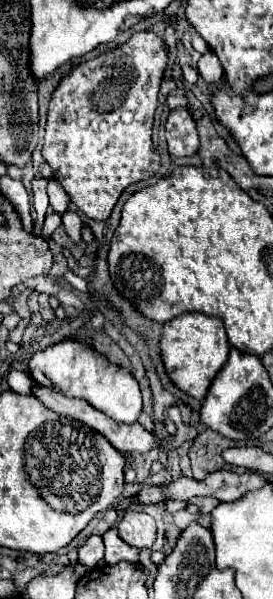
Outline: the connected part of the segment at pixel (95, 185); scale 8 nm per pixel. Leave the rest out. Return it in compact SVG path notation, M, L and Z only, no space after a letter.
M153 31L135 33L125 45L75 67L55 89L47 113L47 133L43 157L53 169L53 177L63 185L73 203L91 219L107 219L121 191L141 179L153 177L159 169L159 155L151 143L151 127L158 106L158 93L167 69L169 51L165 41Z

